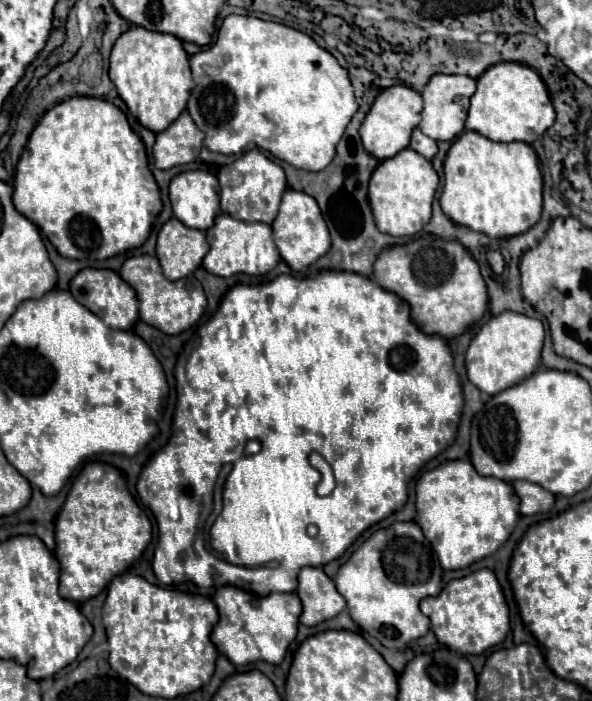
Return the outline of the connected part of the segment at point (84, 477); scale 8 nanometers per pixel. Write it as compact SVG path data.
M85 464L57 516L55 556L61 564L61 596L81 604L97 596L113 576L125 572L151 542L151 522L131 496L123 474L107 464Z

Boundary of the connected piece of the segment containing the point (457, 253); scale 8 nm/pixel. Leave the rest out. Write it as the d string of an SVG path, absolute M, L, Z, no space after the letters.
M423 234L407 244L385 248L373 266L371 278L381 288L409 302L411 318L423 332L441 338L459 336L477 322L487 308L487 286L479 264L457 240L441 240L439 236Z

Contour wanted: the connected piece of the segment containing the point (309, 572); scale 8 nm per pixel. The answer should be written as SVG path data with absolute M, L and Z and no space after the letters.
M305 566L299 570L297 580L297 596L303 604L299 620L301 624L315 626L327 618L337 616L345 608L345 598L337 592L333 580L323 572L323 568Z

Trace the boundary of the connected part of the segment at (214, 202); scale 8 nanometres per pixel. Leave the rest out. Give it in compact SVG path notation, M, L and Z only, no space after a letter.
M187 170L169 184L173 216L189 228L207 230L213 226L219 210L217 176L207 170Z

